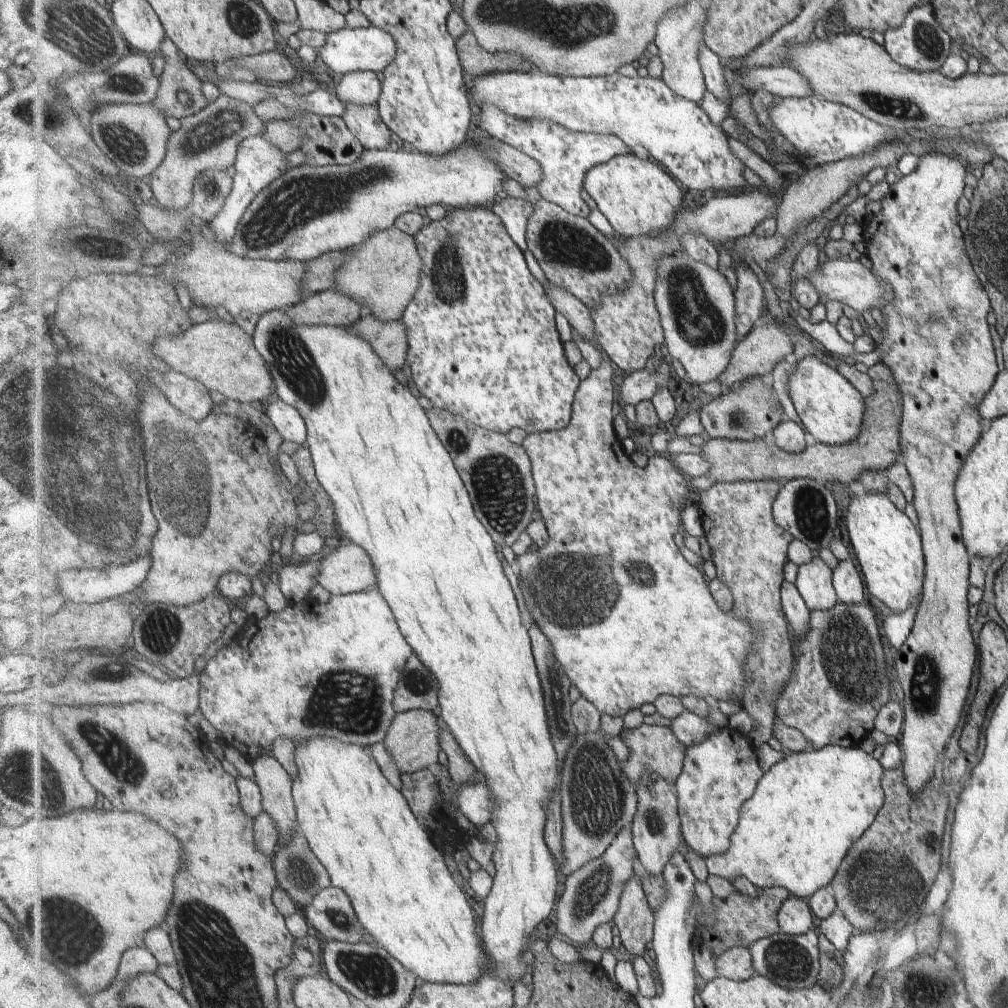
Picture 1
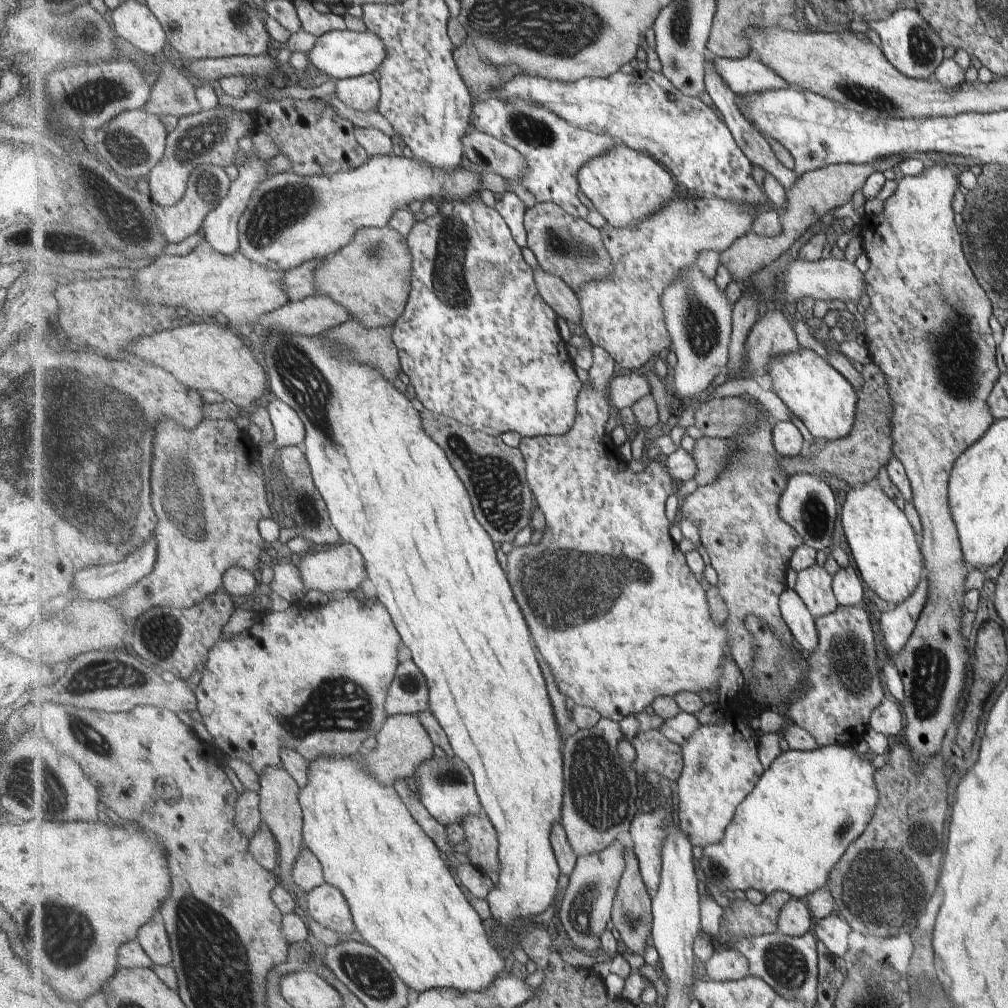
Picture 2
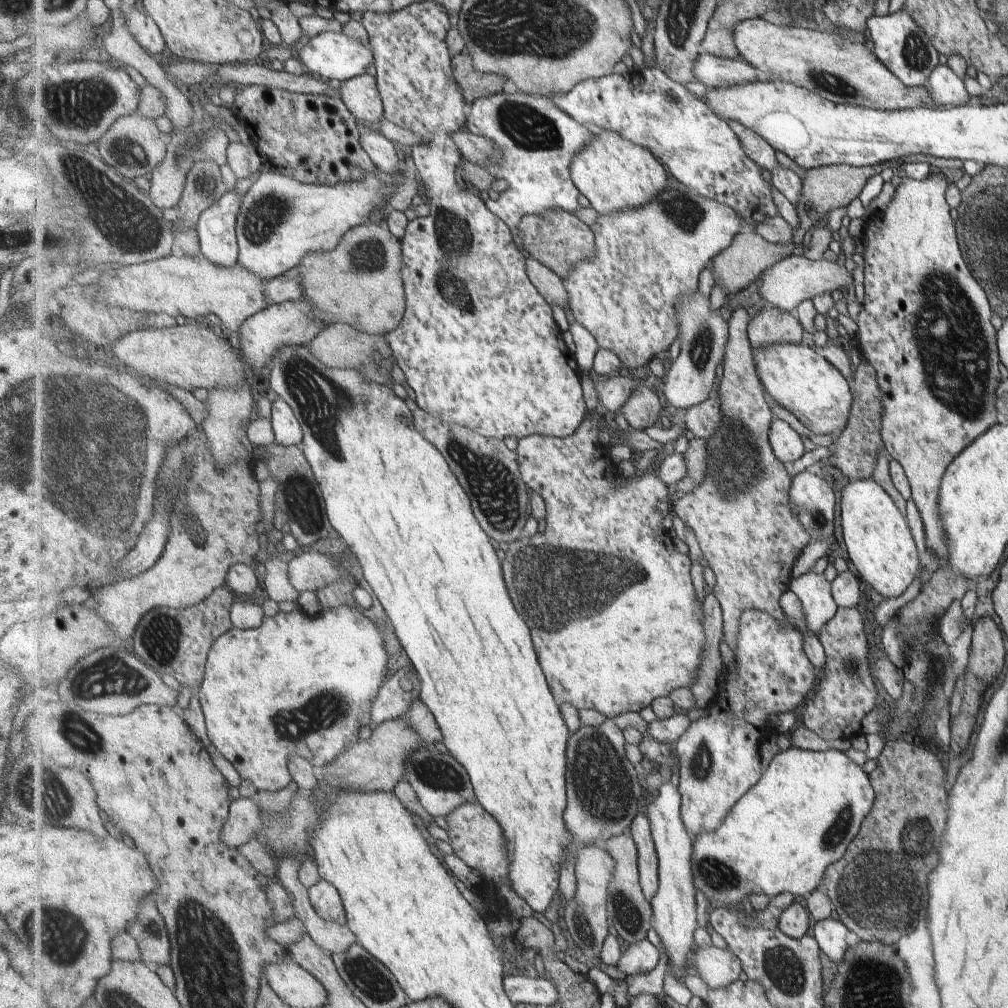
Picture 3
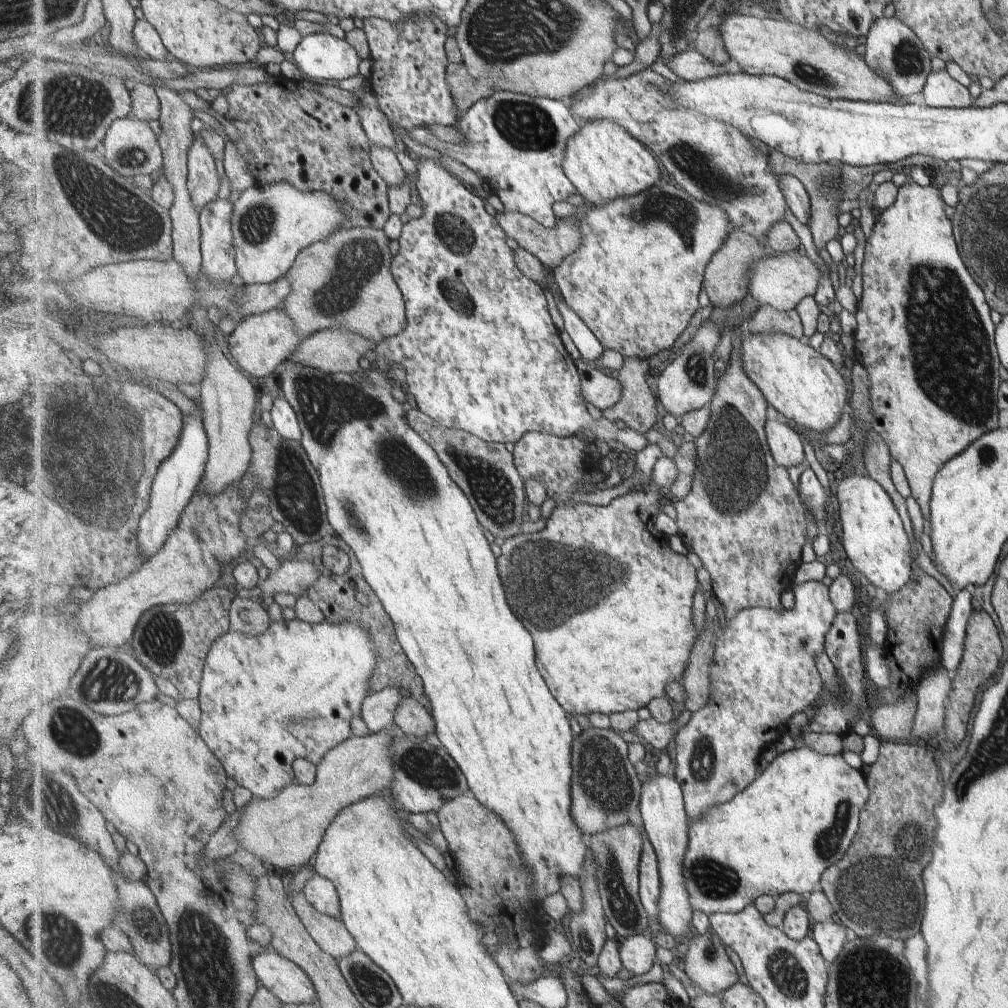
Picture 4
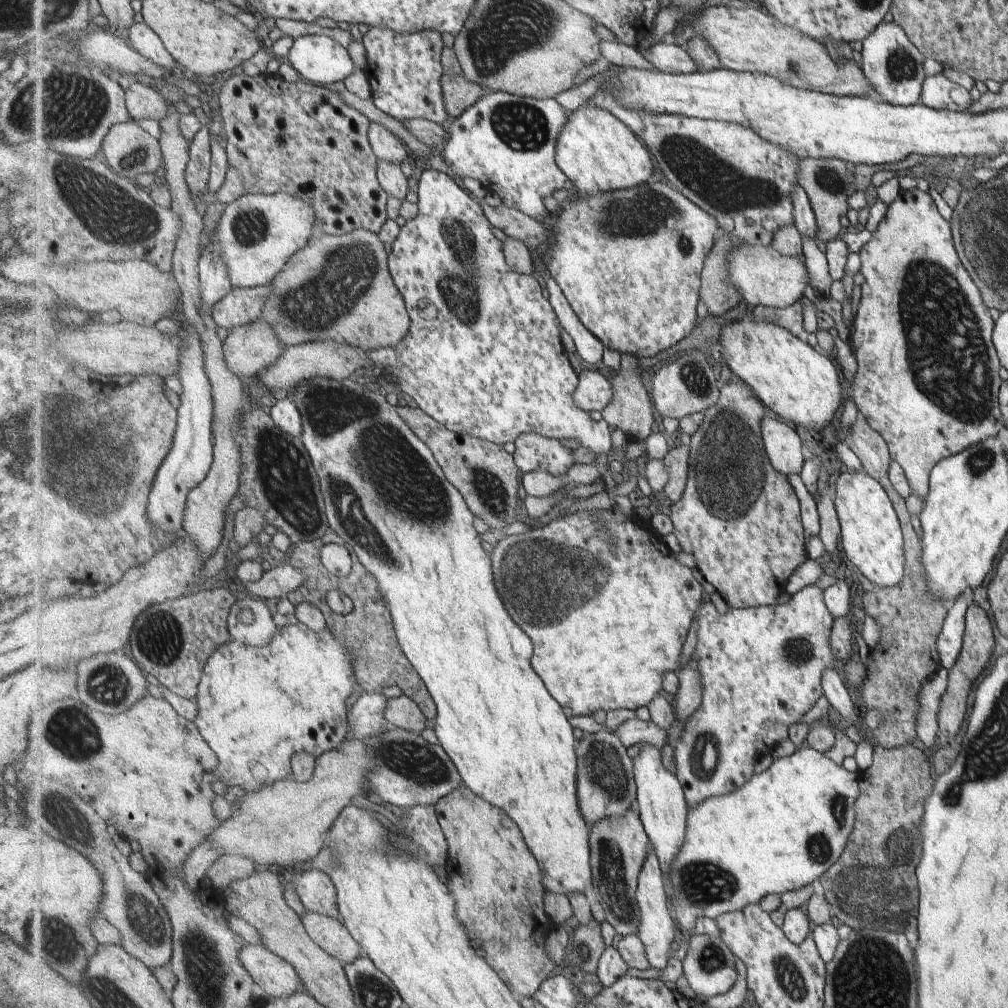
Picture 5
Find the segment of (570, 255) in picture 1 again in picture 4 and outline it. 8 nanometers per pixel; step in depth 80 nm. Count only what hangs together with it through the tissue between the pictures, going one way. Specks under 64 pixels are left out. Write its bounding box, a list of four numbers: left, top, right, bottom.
[494,212,584,271]

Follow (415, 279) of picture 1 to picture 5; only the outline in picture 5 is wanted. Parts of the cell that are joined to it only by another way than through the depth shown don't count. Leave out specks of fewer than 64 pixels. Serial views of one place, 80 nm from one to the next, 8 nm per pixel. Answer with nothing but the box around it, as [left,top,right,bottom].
[257,229,412,350]

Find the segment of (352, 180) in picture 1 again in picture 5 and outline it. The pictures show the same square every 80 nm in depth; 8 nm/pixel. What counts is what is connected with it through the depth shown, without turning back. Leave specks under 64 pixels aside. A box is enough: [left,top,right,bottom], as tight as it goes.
[218,193,316,288]

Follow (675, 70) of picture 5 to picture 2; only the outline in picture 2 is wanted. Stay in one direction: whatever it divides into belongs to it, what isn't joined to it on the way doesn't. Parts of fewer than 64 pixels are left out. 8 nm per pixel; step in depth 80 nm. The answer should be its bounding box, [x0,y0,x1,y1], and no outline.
[713,56,795,95]

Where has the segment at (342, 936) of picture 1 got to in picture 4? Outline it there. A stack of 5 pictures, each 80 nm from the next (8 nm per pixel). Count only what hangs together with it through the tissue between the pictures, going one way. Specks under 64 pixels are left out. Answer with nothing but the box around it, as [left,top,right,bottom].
[304,873,343,920]

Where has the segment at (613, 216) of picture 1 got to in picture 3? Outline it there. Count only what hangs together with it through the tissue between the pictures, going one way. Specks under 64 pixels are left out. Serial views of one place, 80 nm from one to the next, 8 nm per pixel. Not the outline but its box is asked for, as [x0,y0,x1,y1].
[572,129,669,215]

